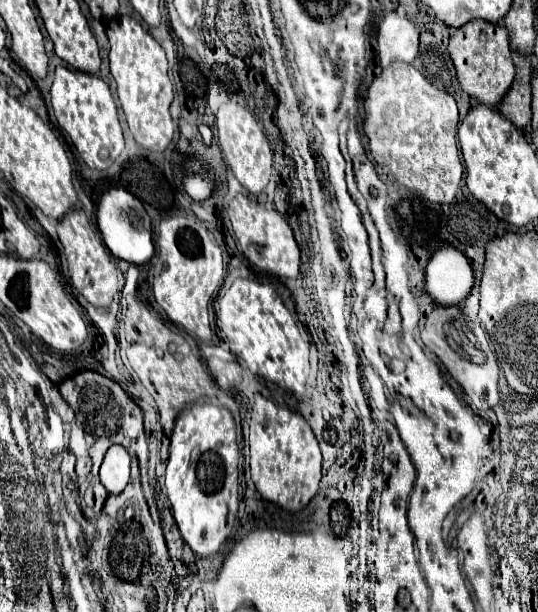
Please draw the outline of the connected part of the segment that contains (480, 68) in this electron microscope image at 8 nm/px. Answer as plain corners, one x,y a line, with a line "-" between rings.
482,19
470,21
454,31
448,41
448,53
454,61
460,87
488,107
496,107
510,89
516,69
508,47
508,31
502,25
492,25

